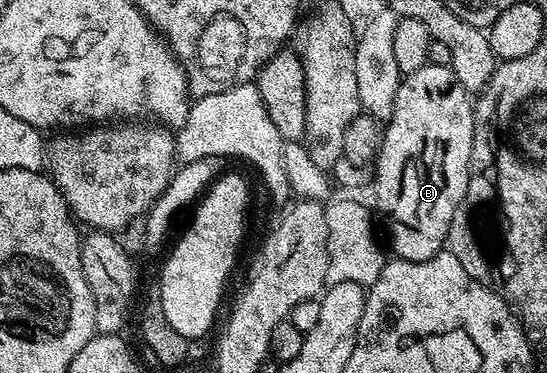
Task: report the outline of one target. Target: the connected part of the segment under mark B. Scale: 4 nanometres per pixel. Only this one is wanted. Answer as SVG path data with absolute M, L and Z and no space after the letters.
M427 64L424 68L420 68L420 72L412 72L405 75L400 84L396 96L396 104L394 111L390 117L390 121L385 123L384 133L382 136L382 148L378 152L376 159L376 167L378 166L378 175L373 175L372 186L374 182L374 190L378 193L378 206L382 209L382 214L386 217L386 226L390 229L390 242L394 245L394 254L404 260L412 260L419 262L420 260L428 260L433 254L438 253L447 245L450 236L450 225L456 216L456 212L462 206L464 200L464 192L468 188L468 160L472 156L472 136L474 135L474 123L476 115L470 107L472 102L471 95L456 80L453 70L449 66L431 66Z

